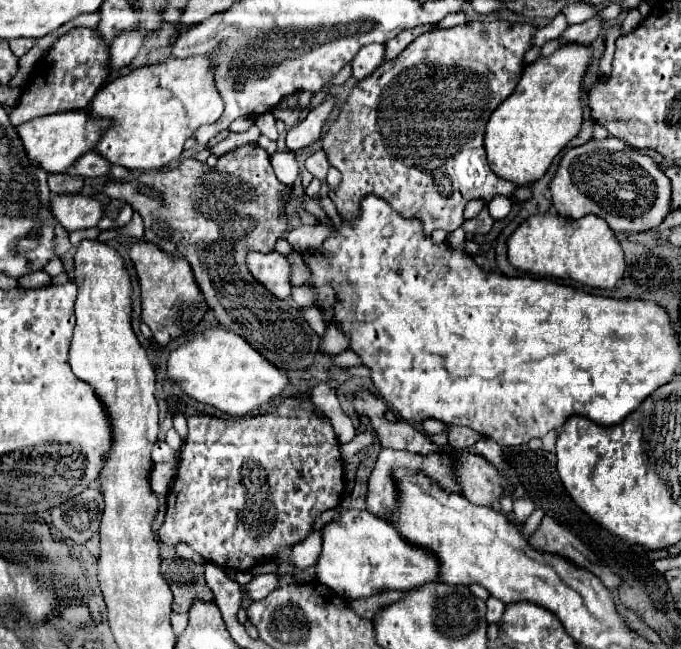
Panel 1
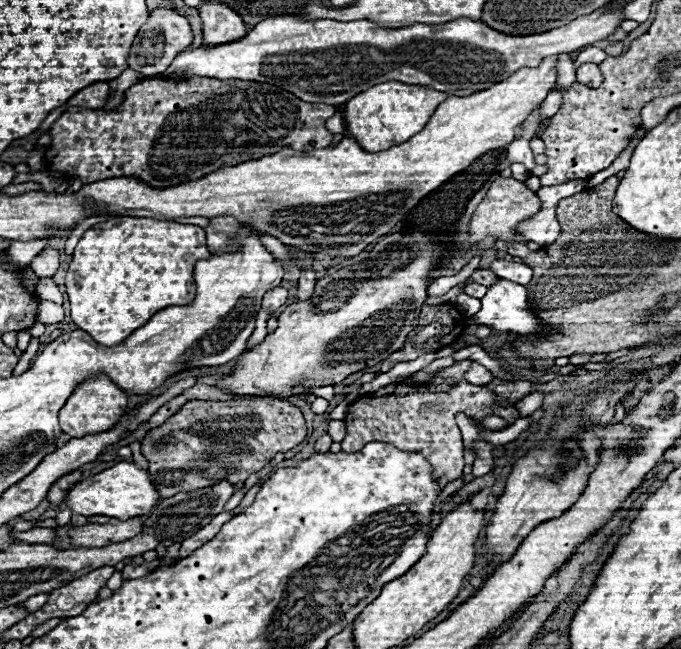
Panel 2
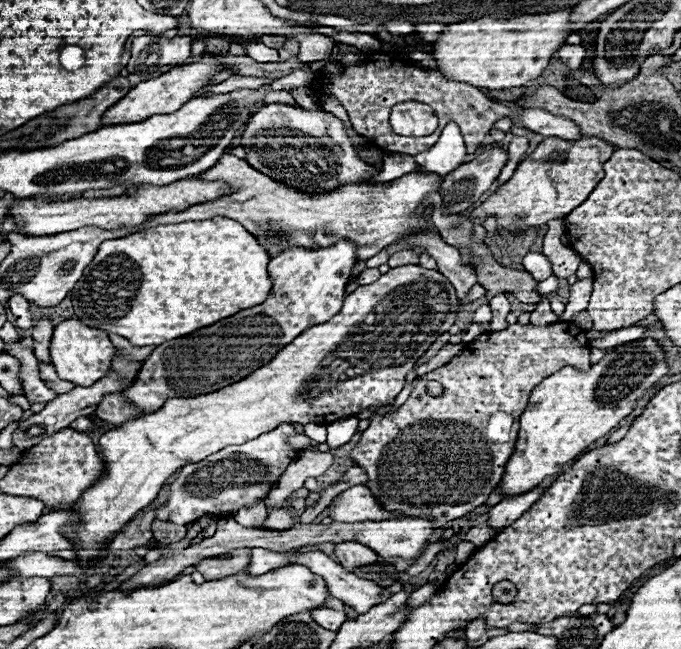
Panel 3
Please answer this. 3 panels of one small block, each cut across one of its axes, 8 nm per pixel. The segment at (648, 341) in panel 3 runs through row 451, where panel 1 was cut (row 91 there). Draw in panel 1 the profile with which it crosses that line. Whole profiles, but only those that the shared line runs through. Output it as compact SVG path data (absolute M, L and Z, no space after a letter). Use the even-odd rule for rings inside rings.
M562 44L554 54L538 58L522 72L518 88L490 116L484 148L496 176L524 186L544 176L554 156L582 128L582 82L592 60L592 46Z

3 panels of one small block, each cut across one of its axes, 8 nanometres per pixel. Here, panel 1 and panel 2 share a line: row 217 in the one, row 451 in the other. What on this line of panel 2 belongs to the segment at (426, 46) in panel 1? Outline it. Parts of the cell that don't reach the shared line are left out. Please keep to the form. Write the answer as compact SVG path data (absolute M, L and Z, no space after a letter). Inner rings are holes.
M462 360L448 368L442 368L440 372L432 374L422 384L406 384L406 382L394 382L370 396L362 396L356 402L350 404L348 414L344 418L346 424L346 436L340 442L342 452L358 452L368 442L388 442L404 452L418 452L422 454L428 464L432 466L432 474L436 480L446 478L448 482L454 482L462 478L462 438L460 430L456 426L456 414L464 412L468 418L482 422L486 416L500 416L508 424L520 418L514 404L504 406L496 404L498 396L492 390L486 390L484 386L474 386L464 380L466 370L470 370L472 362ZM434 378L452 378L456 384L448 390L432 392L430 382Z

